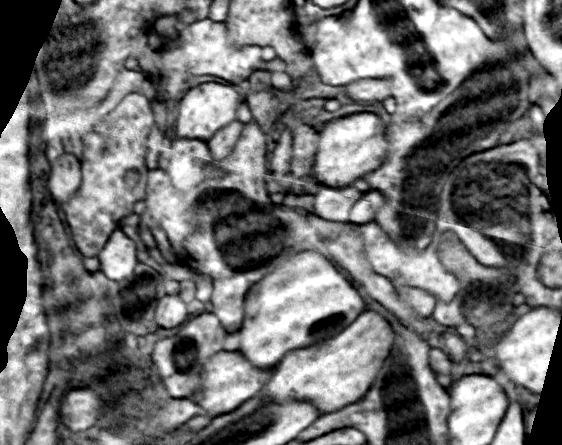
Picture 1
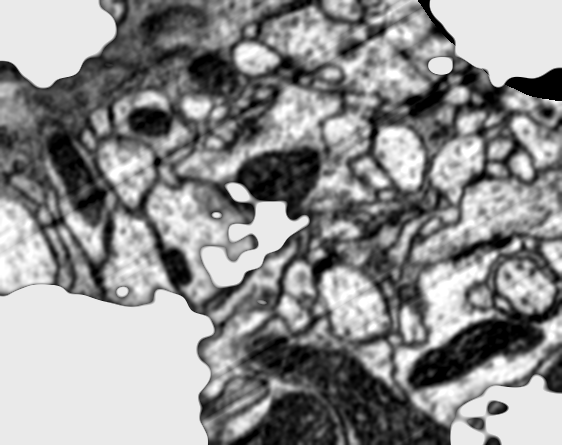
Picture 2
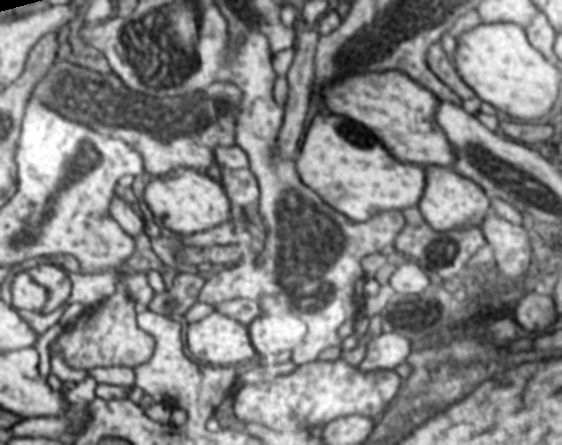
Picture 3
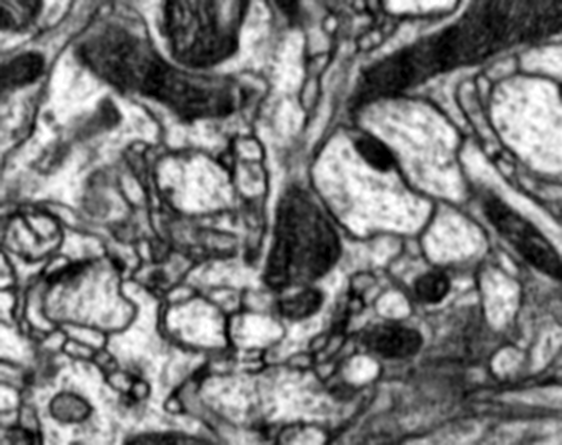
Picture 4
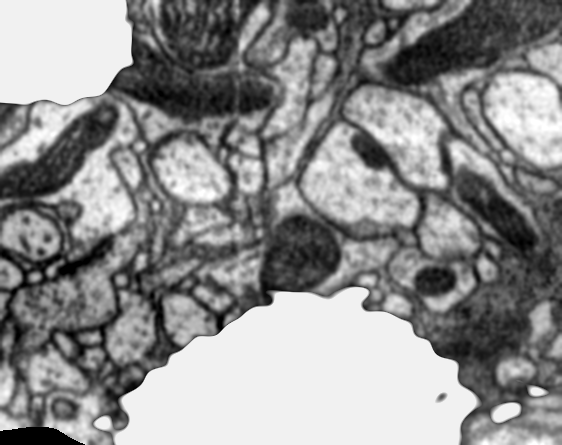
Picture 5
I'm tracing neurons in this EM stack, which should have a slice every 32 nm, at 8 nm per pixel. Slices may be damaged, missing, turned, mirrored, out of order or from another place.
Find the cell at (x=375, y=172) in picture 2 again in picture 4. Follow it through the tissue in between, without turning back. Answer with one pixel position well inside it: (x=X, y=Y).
(x=231, y=302)

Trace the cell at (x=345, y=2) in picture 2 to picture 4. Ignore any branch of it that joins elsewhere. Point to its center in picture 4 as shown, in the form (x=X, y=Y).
(x=308, y=440)

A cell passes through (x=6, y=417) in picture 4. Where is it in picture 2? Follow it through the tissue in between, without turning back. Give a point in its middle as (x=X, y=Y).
(x=491, y=209)

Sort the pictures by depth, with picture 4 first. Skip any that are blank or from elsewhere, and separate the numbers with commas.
4, 3, 1, 5, 2

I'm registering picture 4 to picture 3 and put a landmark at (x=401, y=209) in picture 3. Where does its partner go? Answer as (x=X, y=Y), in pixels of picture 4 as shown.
(x=401, y=235)

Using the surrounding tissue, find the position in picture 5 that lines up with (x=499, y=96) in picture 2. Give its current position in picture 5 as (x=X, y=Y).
(x=111, y=408)

